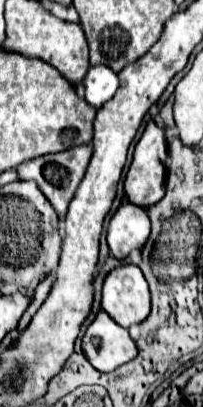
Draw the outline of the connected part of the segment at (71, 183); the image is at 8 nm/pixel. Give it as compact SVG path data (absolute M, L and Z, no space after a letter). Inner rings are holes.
M78 146L78 148L70 148L64 152L56 152L56 154L46 154L40 158L32 158L28 162L22 162L16 172L20 176L20 180L32 180L38 184L38 188L44 192L44 196L50 200L50 204L56 208L56 212L60 214L60 220L66 216L66 208L86 172L86 166L90 162L92 156L92 146Z

